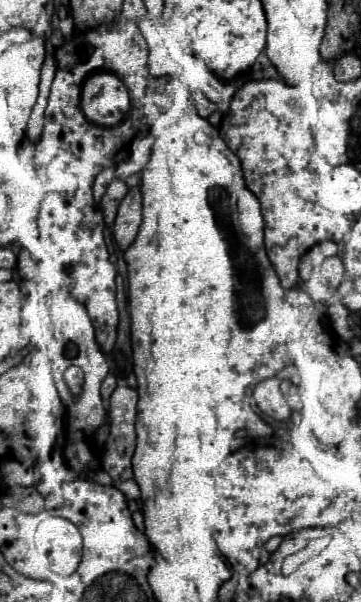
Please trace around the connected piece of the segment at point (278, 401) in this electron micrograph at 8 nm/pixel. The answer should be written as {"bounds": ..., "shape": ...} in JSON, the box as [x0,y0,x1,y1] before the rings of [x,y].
{"bounds":[254,377,290,419],"shape":[[[270,377],[266,381],[260,381],[254,389],[254,403],[256,407],[274,419],[286,419],[290,415],[290,405],[284,399],[280,391],[278,377]]]}

